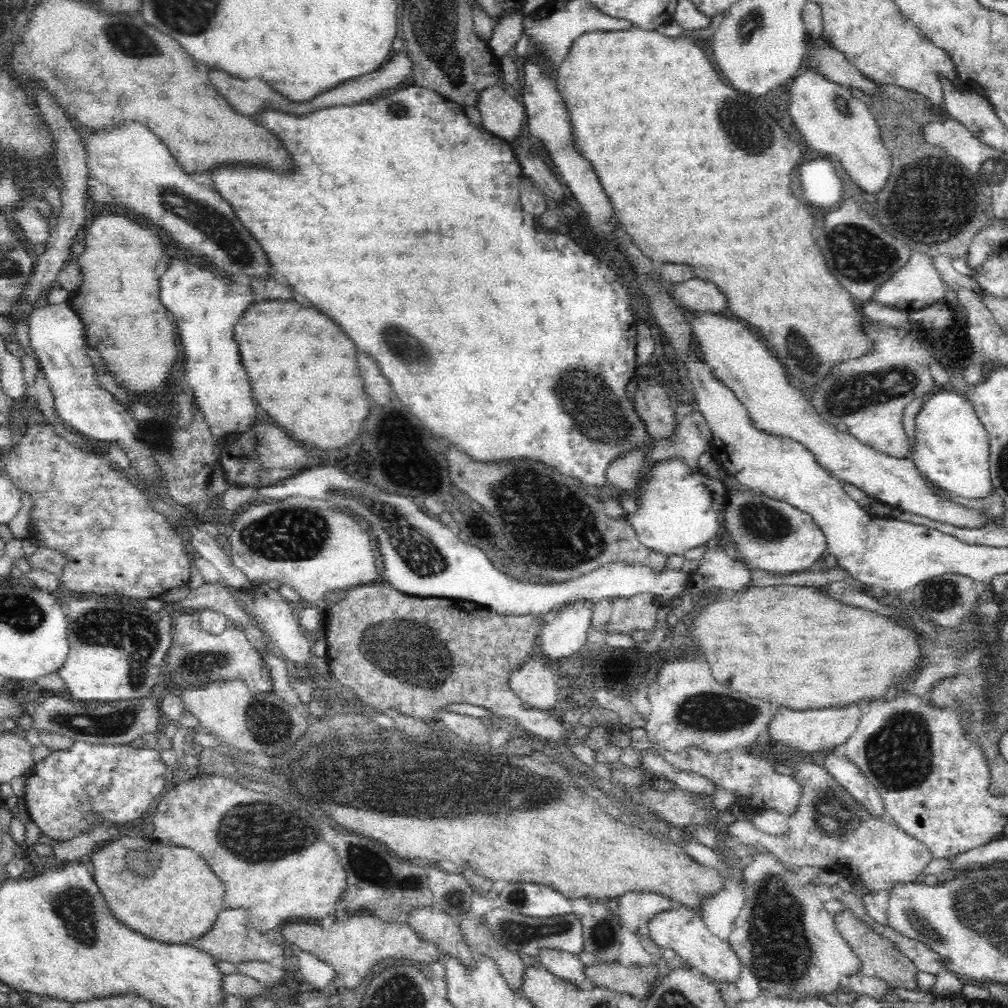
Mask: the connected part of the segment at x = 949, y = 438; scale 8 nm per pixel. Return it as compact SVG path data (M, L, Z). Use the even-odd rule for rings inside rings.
M949 387L934 391L915 417L913 455L916 468L930 484L964 498L993 494L990 439L973 404Z

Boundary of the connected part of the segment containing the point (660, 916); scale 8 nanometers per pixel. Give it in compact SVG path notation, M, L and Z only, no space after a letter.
M681 905L658 912L656 916L652 916L648 928L649 936L654 944L657 944L661 950L665 947L671 948L688 963L688 966L704 974L708 980L713 978L720 983L727 982L728 984L735 984L738 980L740 967L743 965L738 955L728 942L716 937L704 924L700 914L691 908Z

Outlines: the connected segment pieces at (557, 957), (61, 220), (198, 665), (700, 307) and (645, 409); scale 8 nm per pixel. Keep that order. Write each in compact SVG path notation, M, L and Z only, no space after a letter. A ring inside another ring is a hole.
M542 948L538 955L540 956L540 962L548 969L548 972L571 982L577 988L582 988L582 984L587 977L586 965L580 961L578 955L556 948Z
M36 87L31 93L34 96L35 103L39 106L39 110L42 112L45 123L49 128L52 128L52 134L56 138L58 154L56 154L56 160L54 160L54 168L56 168L57 175L55 184L60 189L62 199L62 212L58 215L58 225L53 228L52 236L46 242L46 252L37 258L32 278L26 285L26 290L23 291L22 299L36 305L40 296L56 283L56 278L58 278L62 266L66 264L65 262L73 257L71 247L72 242L74 242L74 236L88 224L88 222L84 222L84 218L90 218L88 216L90 212L87 208L86 198L84 198L87 191L87 160L84 158L84 146L80 144L80 134L76 132L74 124L66 118L64 110L58 106L58 102L56 102L52 93L42 89L42 87Z
M197 611L175 613L172 617L173 645L169 648L164 664L164 675L170 680L170 690L182 694L185 688L193 690L204 688L209 683L236 679L244 681L248 690L254 694L273 690L270 667L266 665L260 651L248 641L244 629L233 625L223 633L213 635L201 627Z
M692 278L682 283L669 284L669 294L687 312L723 313L727 307L724 294L712 284L698 278Z
M650 376L638 379L633 404L653 439L666 440L674 434L679 419L674 415L668 394L655 379Z

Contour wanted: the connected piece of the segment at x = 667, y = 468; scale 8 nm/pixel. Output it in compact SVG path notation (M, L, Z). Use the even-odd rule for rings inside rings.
M681 458L660 460L651 464L650 472L635 492L638 508L626 519L646 548L668 556L686 554L688 550L712 540L720 528L727 505L727 486L710 478L700 468L688 468Z

